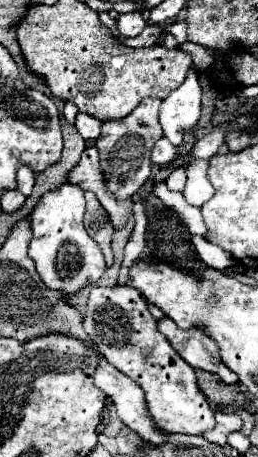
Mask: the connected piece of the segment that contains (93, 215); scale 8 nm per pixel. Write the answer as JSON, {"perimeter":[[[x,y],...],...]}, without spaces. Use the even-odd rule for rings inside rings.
{"perimeter":[[[85,193],[87,199],[87,211],[85,211],[85,229],[95,239],[95,243],[101,247],[105,255],[105,263],[113,265],[113,251],[111,251],[111,235],[113,235],[113,225],[109,221],[109,215],[97,201],[93,193]]]}

